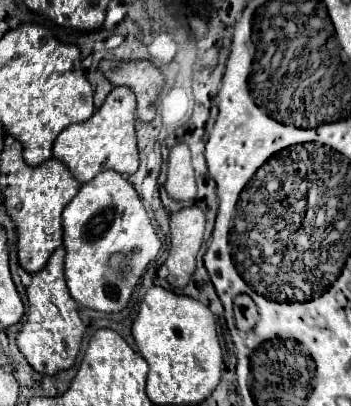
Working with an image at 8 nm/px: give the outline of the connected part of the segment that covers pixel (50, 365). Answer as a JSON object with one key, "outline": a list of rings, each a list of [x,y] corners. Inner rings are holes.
{"outline":[[[57,247],[55,253],[49,257],[47,265],[41,271],[33,273],[31,285],[27,287],[27,299],[29,299],[27,323],[17,335],[17,345],[21,353],[27,357],[29,365],[35,371],[47,375],[55,375],[63,369],[69,369],[75,363],[85,333],[85,323],[79,317],[77,301],[71,297],[65,285],[63,261],[65,261],[65,247]]]}

